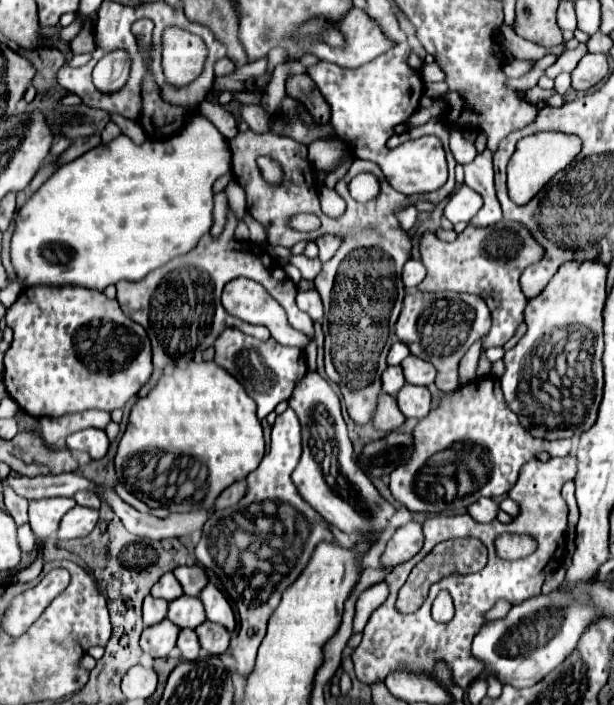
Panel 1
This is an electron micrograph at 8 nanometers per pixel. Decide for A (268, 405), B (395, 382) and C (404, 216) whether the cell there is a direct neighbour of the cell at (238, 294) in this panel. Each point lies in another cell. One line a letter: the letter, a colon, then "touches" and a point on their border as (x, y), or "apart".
A: touches (286, 345)
B: apart
C: apart

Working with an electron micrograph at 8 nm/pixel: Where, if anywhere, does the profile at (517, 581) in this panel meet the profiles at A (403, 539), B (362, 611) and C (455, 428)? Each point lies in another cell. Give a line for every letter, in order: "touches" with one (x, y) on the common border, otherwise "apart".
A: touches (417, 551)
B: touches (379, 605)
C: touches (518, 474)

